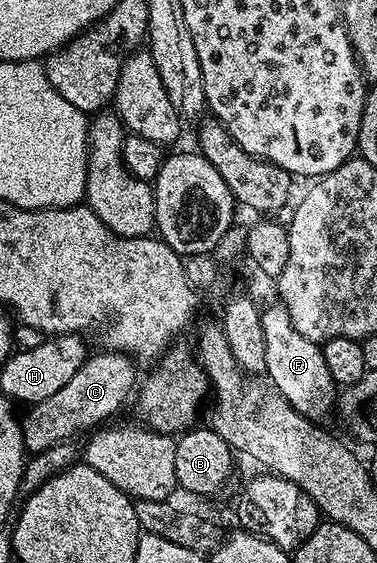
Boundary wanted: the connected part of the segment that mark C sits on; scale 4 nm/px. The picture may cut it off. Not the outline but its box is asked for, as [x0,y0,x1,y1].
[21,349,137,456]

